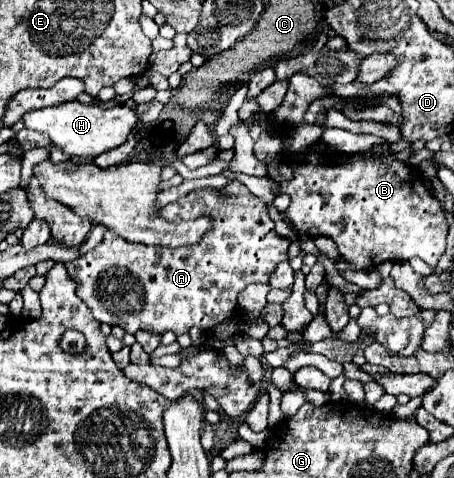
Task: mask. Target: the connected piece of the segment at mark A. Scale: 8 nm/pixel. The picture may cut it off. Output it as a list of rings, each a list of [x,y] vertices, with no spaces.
[[[231,179],[223,189],[205,187],[192,191],[160,209],[159,215],[168,221],[193,220],[209,215],[215,223],[213,231],[205,235],[205,241],[197,245],[185,245],[179,249],[129,243],[113,231],[107,231],[101,245],[97,245],[79,259],[65,263],[69,277],[77,283],[79,297],[87,303],[97,321],[121,325],[127,333],[173,331],[175,335],[181,335],[187,333],[191,327],[211,331],[221,321],[231,319],[231,315],[237,315],[237,295],[241,289],[245,289],[249,283],[269,283],[269,277],[275,271],[275,267],[281,261],[289,259],[287,249],[291,239],[281,237],[275,231],[275,223],[269,217],[267,205],[237,179]]]

